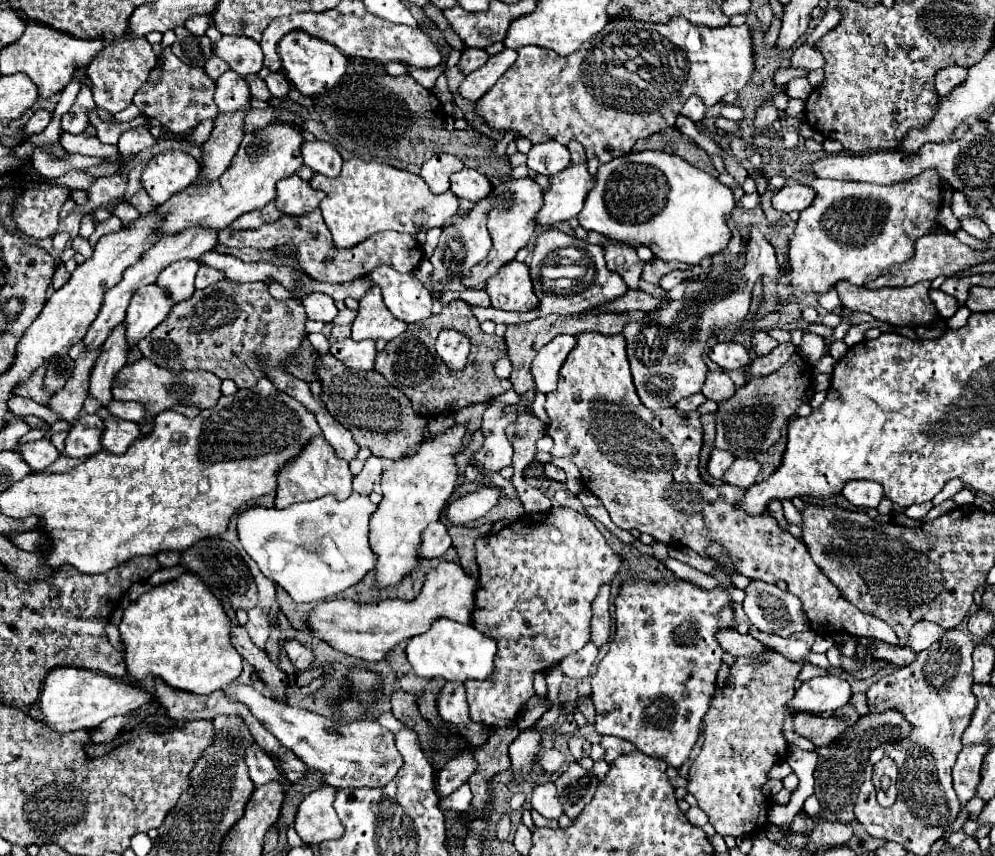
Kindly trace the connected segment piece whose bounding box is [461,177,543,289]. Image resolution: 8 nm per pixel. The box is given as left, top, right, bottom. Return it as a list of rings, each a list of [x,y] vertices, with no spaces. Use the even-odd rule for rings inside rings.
[[[531,177],[513,179],[513,181],[507,181],[507,183],[493,187],[491,193],[487,195],[487,201],[491,205],[491,211],[487,215],[487,229],[489,229],[489,235],[493,239],[493,247],[491,247],[487,259],[483,259],[479,265],[473,267],[471,277],[461,279],[463,285],[467,285],[469,289],[485,289],[487,277],[491,277],[505,263],[513,261],[517,251],[527,245],[531,235],[537,231],[535,217],[537,217],[539,209],[543,207],[543,187],[539,187]]]

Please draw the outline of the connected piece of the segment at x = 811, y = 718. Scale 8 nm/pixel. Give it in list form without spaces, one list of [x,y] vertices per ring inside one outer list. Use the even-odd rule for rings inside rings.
[[[847,703],[843,709],[837,709],[833,715],[819,715],[819,717],[815,717],[813,713],[799,713],[799,717],[795,715],[793,721],[795,721],[795,733],[799,733],[805,739],[813,741],[815,747],[823,747],[823,745],[835,741],[843,731],[847,731],[847,727],[855,725],[857,719],[859,719],[859,713],[855,711],[855,707],[851,703]]]

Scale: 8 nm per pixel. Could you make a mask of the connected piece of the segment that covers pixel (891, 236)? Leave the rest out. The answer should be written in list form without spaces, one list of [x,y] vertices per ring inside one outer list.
[[[935,169],[923,171],[919,177],[913,177],[911,181],[899,181],[899,185],[869,185],[869,183],[843,183],[833,179],[815,179],[811,187],[815,189],[817,197],[811,203],[809,209],[801,211],[801,217],[795,227],[795,235],[789,243],[789,263],[791,273],[785,277],[783,285],[777,285],[779,305],[783,305],[789,295],[793,295],[793,289],[801,291],[829,291],[837,281],[847,279],[849,283],[863,287],[865,283],[873,281],[877,275],[885,275],[891,269],[899,267],[905,261],[909,261],[915,253],[915,241],[923,235],[927,235],[933,229],[939,229],[939,223],[935,223],[937,207],[941,207],[941,177],[935,173]]]

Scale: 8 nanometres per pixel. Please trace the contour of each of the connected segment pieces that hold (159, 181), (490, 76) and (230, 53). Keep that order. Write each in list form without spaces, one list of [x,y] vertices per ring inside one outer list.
[[[165,151],[149,161],[141,183],[149,197],[161,205],[173,193],[189,187],[199,177],[199,161],[185,151]]]
[[[503,49],[501,53],[493,55],[481,69],[465,77],[465,81],[459,87],[459,93],[471,101],[483,97],[497,83],[497,79],[511,67],[515,57],[517,57],[515,49]]]
[[[223,35],[221,41],[213,45],[213,51],[229,63],[229,67],[239,75],[259,73],[263,67],[263,53],[257,41],[251,37]]]

